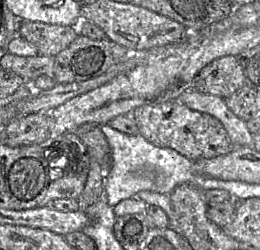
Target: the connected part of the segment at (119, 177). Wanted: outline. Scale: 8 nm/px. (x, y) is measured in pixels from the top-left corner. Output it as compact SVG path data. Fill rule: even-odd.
M109 125L101 126L102 132L105 135L109 146L112 151L113 165L109 173L105 177L105 192L104 200L112 208L116 206L122 200L133 198L140 191L152 191L161 194L169 195L177 186L182 184L188 184L195 186L202 191L208 191L211 189L206 189L206 187L201 187L193 184L195 180L195 174L199 174L196 171L195 161L191 161L185 156L181 155L177 151L171 148L161 148L148 142L140 134L127 135L122 132L113 129Z

